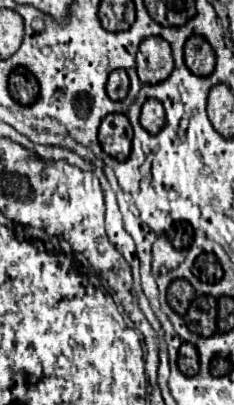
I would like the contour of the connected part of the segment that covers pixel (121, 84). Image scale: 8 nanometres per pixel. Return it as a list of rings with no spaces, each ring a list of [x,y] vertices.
[[[114,70],[108,78],[108,84],[106,84],[106,90],[108,90],[108,96],[118,102],[118,100],[124,100],[128,90],[130,90],[130,80],[128,80],[128,74],[124,70]]]

